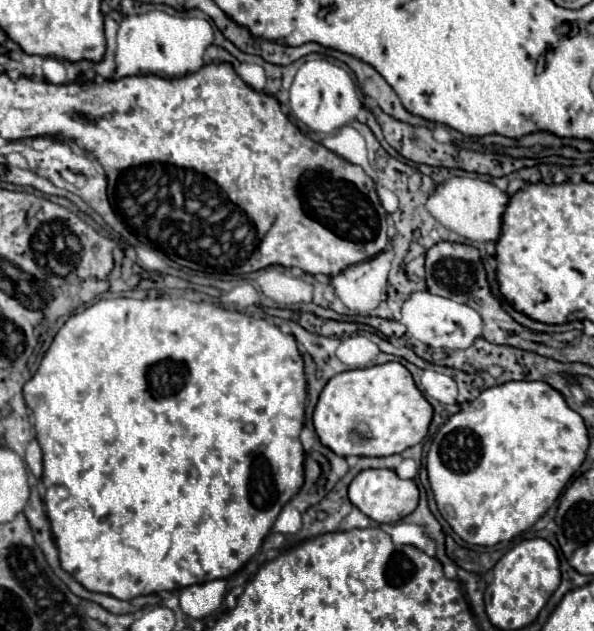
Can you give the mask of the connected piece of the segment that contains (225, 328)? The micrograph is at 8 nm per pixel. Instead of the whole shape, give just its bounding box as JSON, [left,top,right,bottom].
[23,297,307,599]

